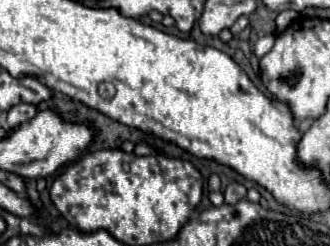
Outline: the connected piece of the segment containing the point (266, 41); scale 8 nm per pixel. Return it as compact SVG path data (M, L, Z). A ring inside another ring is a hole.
M265 35L265 37L261 37L261 39L255 43L255 55L261 59L261 57L273 47L273 43L275 43L275 37L273 37L273 35Z

